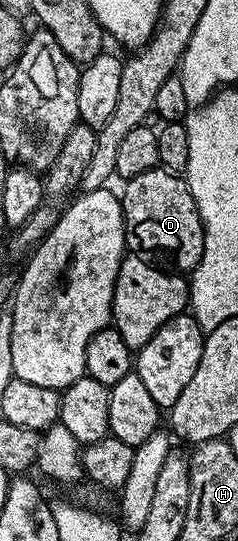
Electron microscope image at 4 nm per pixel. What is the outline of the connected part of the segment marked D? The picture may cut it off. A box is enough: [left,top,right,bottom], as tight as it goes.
[120,166,204,273]

